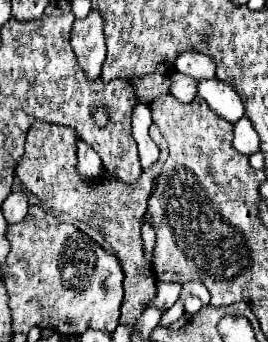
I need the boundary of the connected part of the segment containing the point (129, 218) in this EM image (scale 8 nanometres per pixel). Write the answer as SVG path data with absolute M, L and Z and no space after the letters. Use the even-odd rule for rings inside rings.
M35 121L29 129L27 143L25 143L25 153L23 159L17 165L17 177L21 183L35 193L49 209L59 211L59 213L69 213L77 221L87 221L95 229L101 229L111 243L111 247L117 251L117 257L123 265L125 271L125 297L121 305L121 323L135 325L139 315L143 313L147 301L155 295L155 279L143 275L143 241L141 241L141 219L147 209L147 199L153 189L153 179L167 161L167 141L159 133L155 124L149 129L151 139L159 145L161 157L159 157L153 169L145 169L139 183L135 185L125 185L119 179L113 179L109 173L103 181L99 181L99 187L87 185L79 173L75 171L77 159L75 159L75 133L71 127L57 127L55 123L47 121Z

